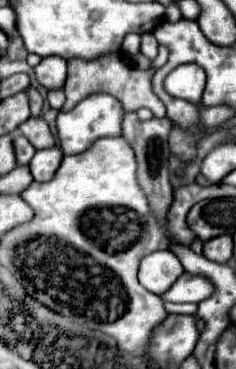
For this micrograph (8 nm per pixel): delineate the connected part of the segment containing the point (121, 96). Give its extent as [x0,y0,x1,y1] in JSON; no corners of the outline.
[63,53,165,117]

